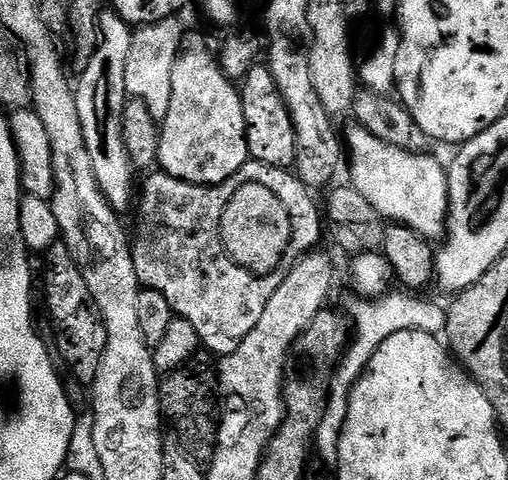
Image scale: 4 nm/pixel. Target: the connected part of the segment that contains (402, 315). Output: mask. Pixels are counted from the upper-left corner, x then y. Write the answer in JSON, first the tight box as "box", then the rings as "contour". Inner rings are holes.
{"box":[313,291,447,462],"contour":[[[388,291],[382,297],[356,300],[355,317],[353,316],[353,332],[351,340],[343,356],[339,358],[339,365],[331,377],[331,392],[327,395],[327,406],[321,423],[315,428],[313,438],[314,448],[325,460],[334,462],[339,455],[339,435],[343,430],[343,423],[347,418],[349,399],[355,384],[369,367],[373,355],[377,355],[377,347],[389,339],[389,335],[397,335],[401,331],[416,329],[422,333],[442,334],[447,327],[447,309],[439,306],[435,301],[426,301],[423,295],[416,295],[411,291]]]}

